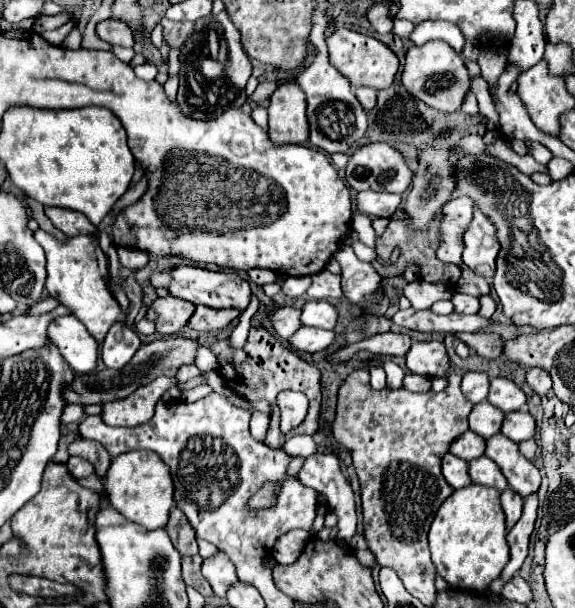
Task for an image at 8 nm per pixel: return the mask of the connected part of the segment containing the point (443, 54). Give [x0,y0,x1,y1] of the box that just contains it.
[401,41,471,113]

